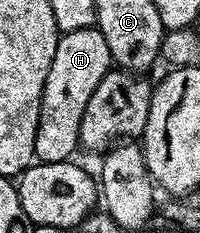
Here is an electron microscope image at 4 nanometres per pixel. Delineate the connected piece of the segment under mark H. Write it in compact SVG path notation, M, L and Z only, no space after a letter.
M84 28L64 33L55 46L55 58L51 62L51 70L47 70L47 82L43 86L43 102L39 110L39 130L35 134L35 157L42 164L69 160L73 151L79 148L79 126L83 122L83 110L87 110L87 102L91 94L95 94L95 86L114 67L111 50L107 46L107 38L96 28Z

